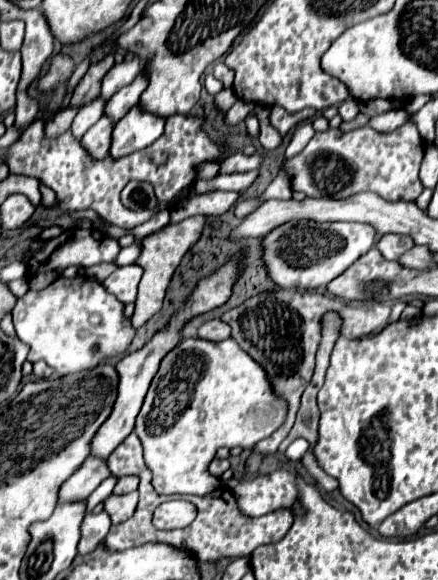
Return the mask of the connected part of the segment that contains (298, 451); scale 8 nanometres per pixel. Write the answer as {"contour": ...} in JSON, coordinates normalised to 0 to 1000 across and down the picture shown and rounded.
{"contour":[[[674,757],[674,760],[655,771],[651,784],[655,784],[664,795],[687,795],[687,788],[696,784],[701,774],[705,774],[705,764],[701,764],[696,757]]]}

